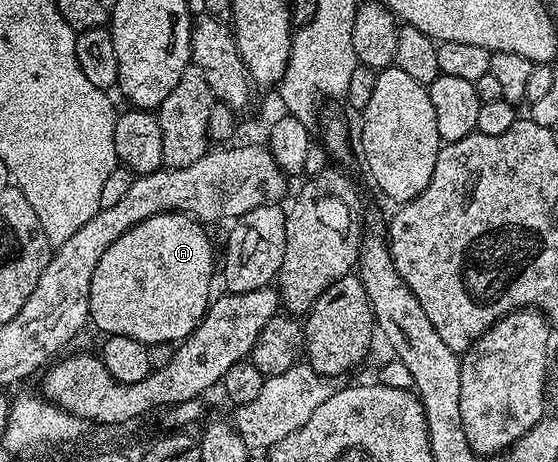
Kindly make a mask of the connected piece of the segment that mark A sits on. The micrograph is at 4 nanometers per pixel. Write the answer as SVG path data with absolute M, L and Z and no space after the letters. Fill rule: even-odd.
M165 212L118 236L118 240L102 252L102 260L98 260L98 268L94 268L88 309L91 325L96 325L101 335L130 336L145 344L176 344L194 332L208 311L208 293L212 290L212 242L203 229L197 219L187 214Z

